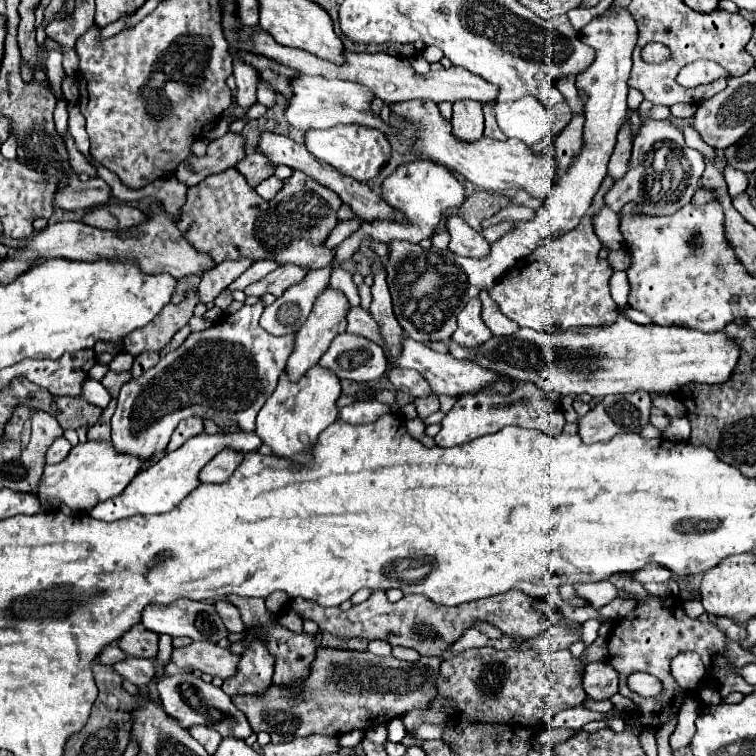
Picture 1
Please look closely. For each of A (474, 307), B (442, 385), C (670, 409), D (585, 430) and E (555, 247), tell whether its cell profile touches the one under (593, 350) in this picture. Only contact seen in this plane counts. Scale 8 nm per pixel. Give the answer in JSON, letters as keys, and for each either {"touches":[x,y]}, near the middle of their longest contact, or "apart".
{"A":{"touches":[469,347]},"B":{"touches":[474,363]},"C":{"touches":[667,395]},"D":{"touches":[625,393]},"E":{"touches":[571,327]}}

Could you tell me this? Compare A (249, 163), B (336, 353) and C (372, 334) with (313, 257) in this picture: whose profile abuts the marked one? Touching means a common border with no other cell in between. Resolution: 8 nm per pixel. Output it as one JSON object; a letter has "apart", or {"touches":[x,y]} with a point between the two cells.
{"A":{"touches":[244,176]},"B":"apart","C":"apart"}

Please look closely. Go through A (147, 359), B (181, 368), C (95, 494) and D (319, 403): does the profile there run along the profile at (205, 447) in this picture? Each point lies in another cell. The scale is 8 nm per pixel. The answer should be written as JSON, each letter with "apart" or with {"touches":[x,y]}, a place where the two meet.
{"A":"apart","B":{"touches":[244,430]},"C":{"touches":[119,493]},"D":{"touches":[258,437]}}

